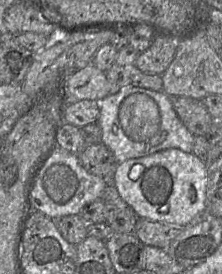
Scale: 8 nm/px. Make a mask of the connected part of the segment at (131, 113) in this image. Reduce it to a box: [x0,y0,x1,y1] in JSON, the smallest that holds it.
[96,84,194,163]

